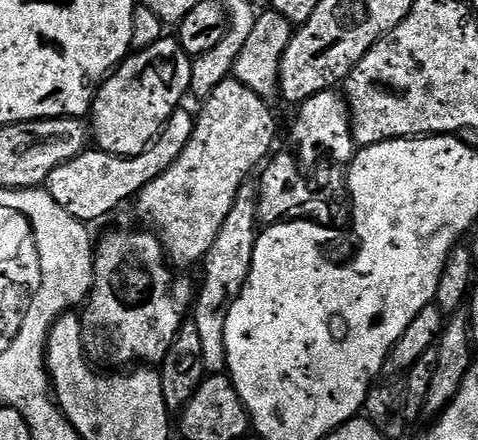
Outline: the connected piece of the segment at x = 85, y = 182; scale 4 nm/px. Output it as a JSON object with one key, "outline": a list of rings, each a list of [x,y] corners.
{"outline":[[[178,110],[172,116],[153,147],[148,148],[142,156],[132,158],[109,156],[105,159],[96,151],[86,151],[71,162],[67,162],[63,168],[53,170],[43,185],[44,191],[48,192],[51,198],[55,198],[55,202],[59,202],[59,206],[63,206],[63,210],[67,210],[67,214],[71,214],[76,220],[90,222],[89,220],[103,219],[108,212],[115,211],[128,198],[129,192],[131,196],[144,190],[183,154],[195,123],[194,113],[185,111]]]}

